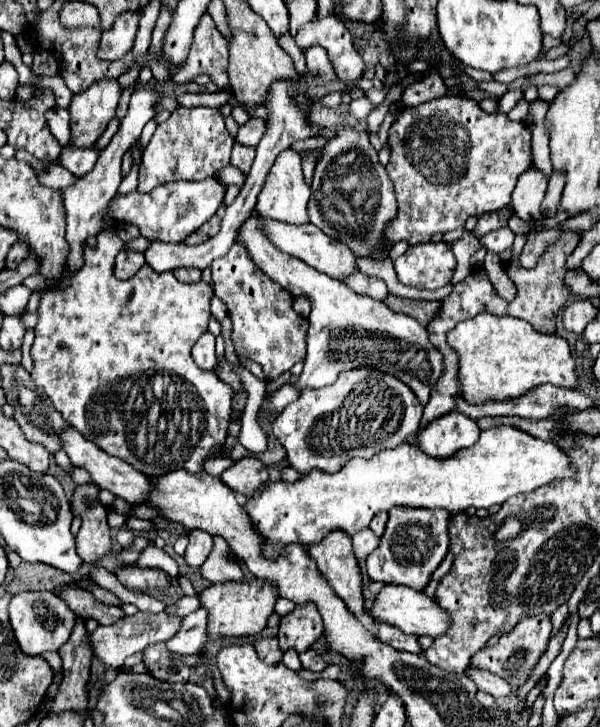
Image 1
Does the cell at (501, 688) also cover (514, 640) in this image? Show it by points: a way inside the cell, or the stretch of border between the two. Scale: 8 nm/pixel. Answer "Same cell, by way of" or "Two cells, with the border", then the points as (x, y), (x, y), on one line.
Two cells, with the border (468, 668), (487, 670), (491, 673), (494, 673), (495, 675), (499, 675), (499, 677), (504, 677), (505, 681), (508, 681), (512, 685), (512, 690)

